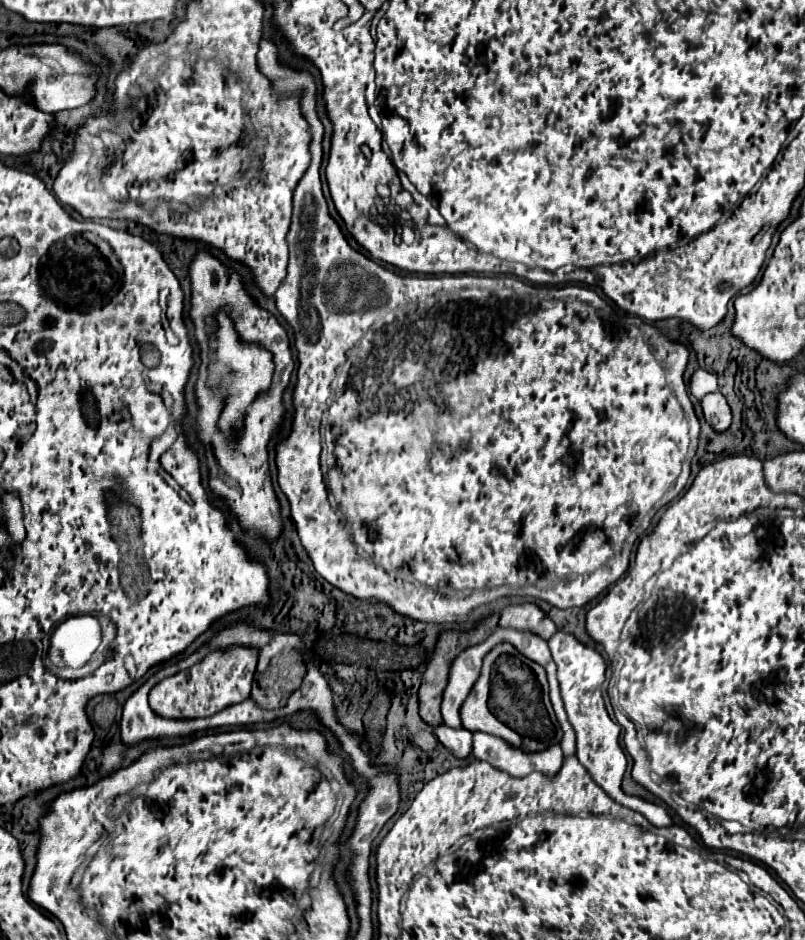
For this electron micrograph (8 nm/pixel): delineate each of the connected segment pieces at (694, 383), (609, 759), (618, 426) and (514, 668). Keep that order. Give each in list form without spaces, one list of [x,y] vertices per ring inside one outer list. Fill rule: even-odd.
[[[696,369],[690,377],[690,383],[688,383],[688,389],[690,393],[696,397],[696,399],[702,399],[706,393],[712,393],[718,389],[718,383],[716,383],[716,377],[710,375],[708,371],[704,369]]]
[[[556,631],[550,641],[550,651],[554,663],[558,665],[558,681],[562,689],[562,697],[566,697],[566,713],[568,721],[576,731],[576,757],[586,767],[590,777],[608,793],[614,801],[641,813],[655,827],[666,827],[673,824],[667,810],[640,797],[629,796],[622,790],[622,777],[626,771],[626,755],[618,743],[620,725],[608,717],[604,707],[604,675],[606,675],[606,661],[604,657],[580,643],[574,635]]]
[[[272,39],[260,41],[260,51],[256,55],[256,61],[258,61],[260,73],[264,73],[264,77],[268,77],[272,81],[272,85],[276,85],[276,89],[280,89],[280,93],[304,93],[304,97],[300,99],[300,109],[304,109],[304,119],[308,121],[308,129],[312,129],[312,141],[308,145],[312,161],[310,161],[308,171],[304,173],[304,177],[298,181],[298,185],[294,189],[292,225],[290,225],[288,237],[286,237],[288,249],[290,249],[288,275],[280,283],[280,289],[276,291],[274,297],[276,297],[276,305],[278,305],[280,313],[292,325],[294,337],[296,337],[300,365],[298,365],[298,381],[294,387],[294,407],[296,407],[296,411],[300,409],[300,417],[302,417],[302,419],[298,417],[298,423],[296,423],[296,415],[294,415],[294,425],[292,425],[290,437],[284,439],[276,447],[278,485],[290,501],[296,531],[298,531],[300,541],[302,541],[304,549],[308,551],[316,571],[328,583],[342,589],[344,593],[350,593],[358,599],[374,597],[378,601],[392,605],[392,609],[400,615],[420,619],[420,621],[436,621],[436,623],[465,624],[469,620],[469,613],[475,607],[480,606],[480,603],[489,604],[494,599],[498,599],[500,593],[505,593],[506,597],[544,599],[544,601],[556,605],[558,609],[580,607],[580,605],[588,603],[600,591],[604,591],[606,587],[623,576],[630,564],[632,547],[637,539],[651,527],[650,518],[656,511],[669,505],[668,503],[687,484],[691,472],[691,461],[698,448],[701,430],[699,420],[694,415],[692,403],[688,399],[686,383],[684,383],[684,365],[688,361],[688,349],[678,343],[676,345],[668,343],[666,337],[658,335],[658,331],[654,327],[646,325],[642,320],[628,317],[622,311],[618,311],[610,305],[604,305],[604,301],[592,289],[586,289],[586,287],[576,287],[576,285],[534,287],[534,285],[526,285],[522,279],[512,279],[510,275],[484,277],[484,275],[474,273],[472,275],[463,273],[441,276],[423,275],[419,277],[415,274],[402,276],[396,275],[396,273],[380,267],[378,263],[370,261],[368,257],[364,257],[360,251],[350,247],[350,243],[346,241],[346,237],[340,231],[340,227],[336,225],[336,221],[328,215],[326,199],[322,195],[322,183],[320,183],[322,147],[320,147],[320,141],[322,141],[324,125],[316,113],[316,85],[314,85],[312,75],[306,71],[292,71],[292,69],[280,67],[278,57],[276,57],[276,45],[272,43]],[[322,415],[326,421],[324,445],[326,445],[326,437],[330,437],[328,443],[334,445],[332,451],[334,451],[334,459],[336,459],[332,469],[328,469],[326,475],[322,475],[322,469],[320,469],[322,451],[320,421],[322,421]],[[440,445],[460,445],[460,453],[452,453],[452,449],[440,449]],[[440,457],[452,457],[452,461],[444,461],[444,473],[440,473]],[[328,493],[334,495],[336,507],[330,505]],[[358,549],[364,549],[364,555],[370,557],[374,563],[364,561],[360,557]]]
[[[498,643],[482,661],[480,677],[460,707],[462,725],[468,731],[486,731],[506,739],[510,745],[538,751],[548,745],[560,743],[562,729],[556,721],[546,671],[542,665],[528,661],[510,643]]]

